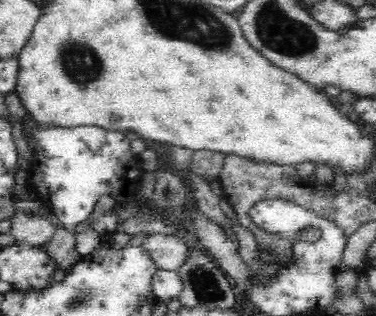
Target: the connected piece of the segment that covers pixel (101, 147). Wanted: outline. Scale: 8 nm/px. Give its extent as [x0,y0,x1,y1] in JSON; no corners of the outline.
[23,113,151,231]

